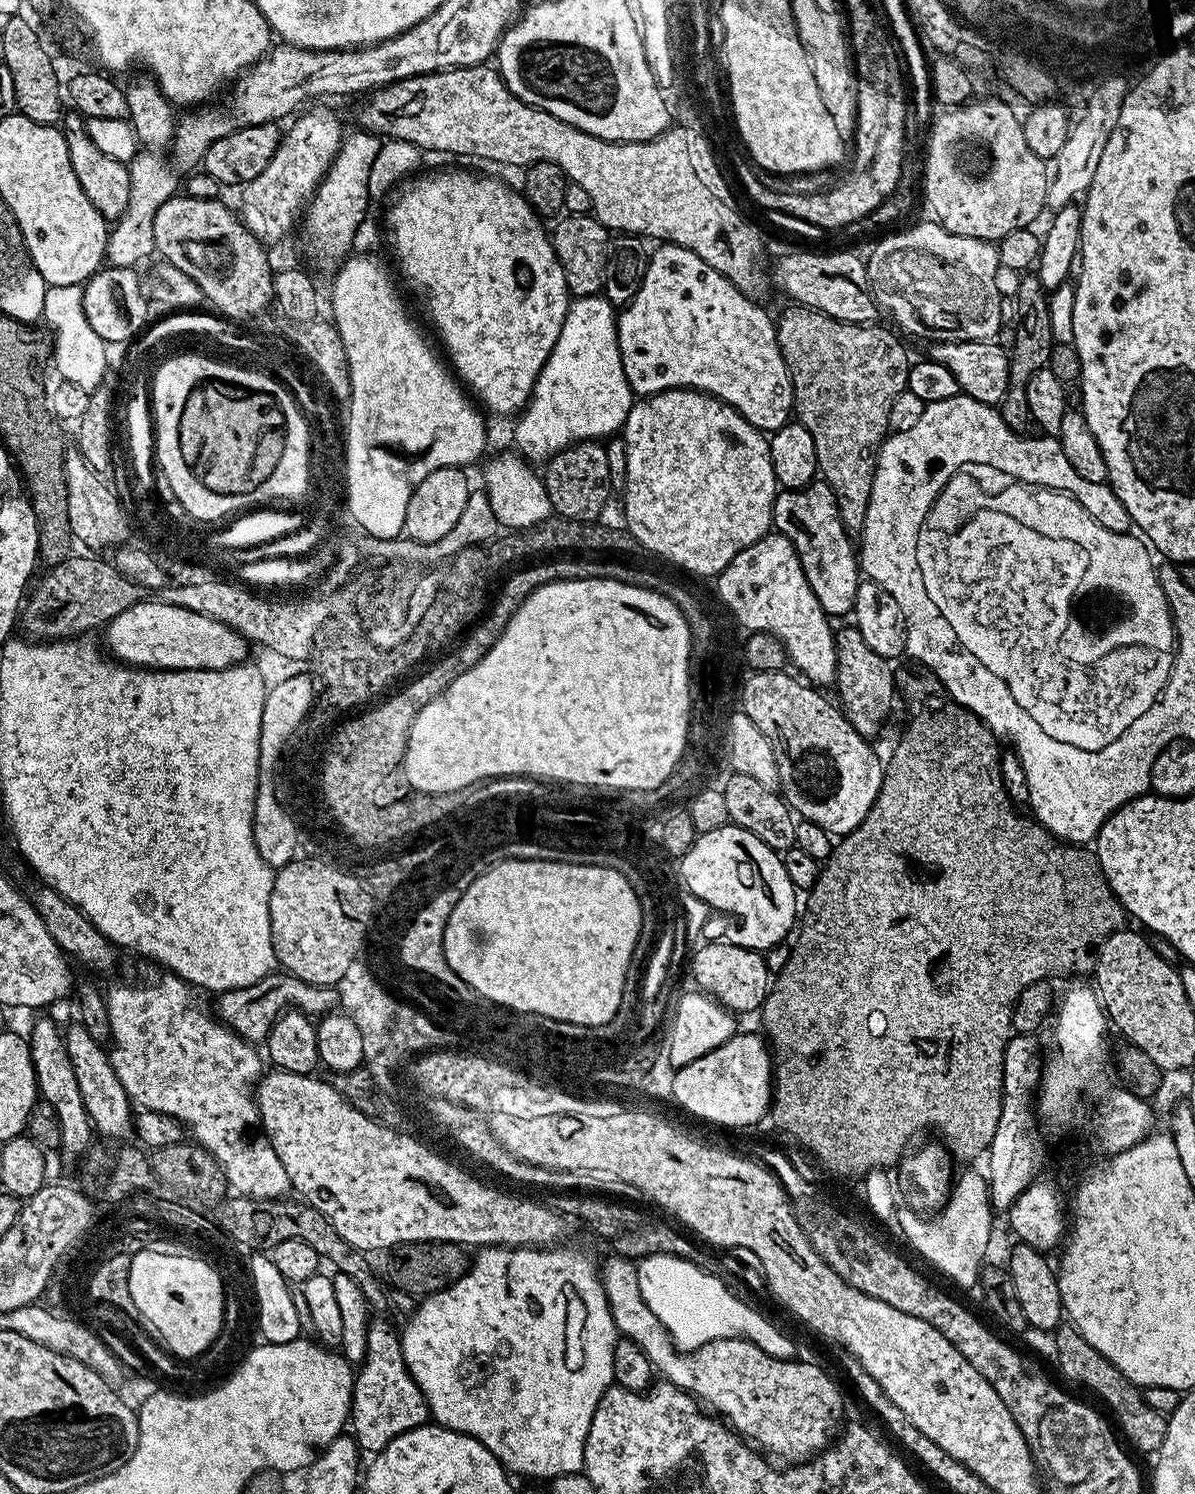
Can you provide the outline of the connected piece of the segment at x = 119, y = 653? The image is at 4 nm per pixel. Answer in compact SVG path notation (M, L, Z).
M150 598L130 606L106 625L108 648L113 652L111 655L128 666L157 670L230 668L249 659L249 641L239 632L214 618L206 618L203 610L195 612L184 607L183 603L163 604Z

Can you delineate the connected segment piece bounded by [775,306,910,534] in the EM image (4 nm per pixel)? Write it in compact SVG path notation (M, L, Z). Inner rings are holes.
M788 307L792 308L786 309L780 320L778 316L775 326L776 341L792 383L794 416L800 425L810 430L810 438L814 438L816 467L834 494L842 526L849 534L859 534L864 530L866 506L870 502L876 473L876 457L890 432L888 423L892 420L892 407L900 395L905 395L908 387L910 359L904 349L905 341L891 327L875 328L877 325L872 322L851 324L830 318L813 308Z

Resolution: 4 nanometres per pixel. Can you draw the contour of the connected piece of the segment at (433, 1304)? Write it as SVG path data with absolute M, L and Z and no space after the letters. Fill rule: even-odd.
M484 1246L477 1256L473 1255L470 1267L461 1280L423 1297L422 1306L417 1307L407 1317L408 1325L400 1332L402 1358L408 1372L424 1395L431 1419L442 1428L455 1432L464 1432L495 1454L509 1473L521 1472L524 1476L546 1476L553 1478L564 1473L579 1473L584 1467L584 1447L594 1418L594 1410L607 1388L613 1387L612 1367L614 1366L614 1346L618 1339L616 1324L612 1320L612 1311L608 1308L608 1299L604 1293L604 1283L598 1275L595 1264L584 1252L565 1246L547 1248L509 1248L507 1246Z

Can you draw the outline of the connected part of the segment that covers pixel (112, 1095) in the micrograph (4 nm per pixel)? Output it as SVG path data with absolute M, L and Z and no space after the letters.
M72 1024L63 1033L65 1048L69 1052L70 1062L73 1063L78 1086L81 1087L82 1102L88 1111L88 1119L94 1125L95 1131L100 1132L108 1140L125 1139L133 1131L134 1105L128 1099L122 1082L118 1082L118 1074L112 1065L112 1057L98 1041L92 1037L92 1032L84 1024Z

